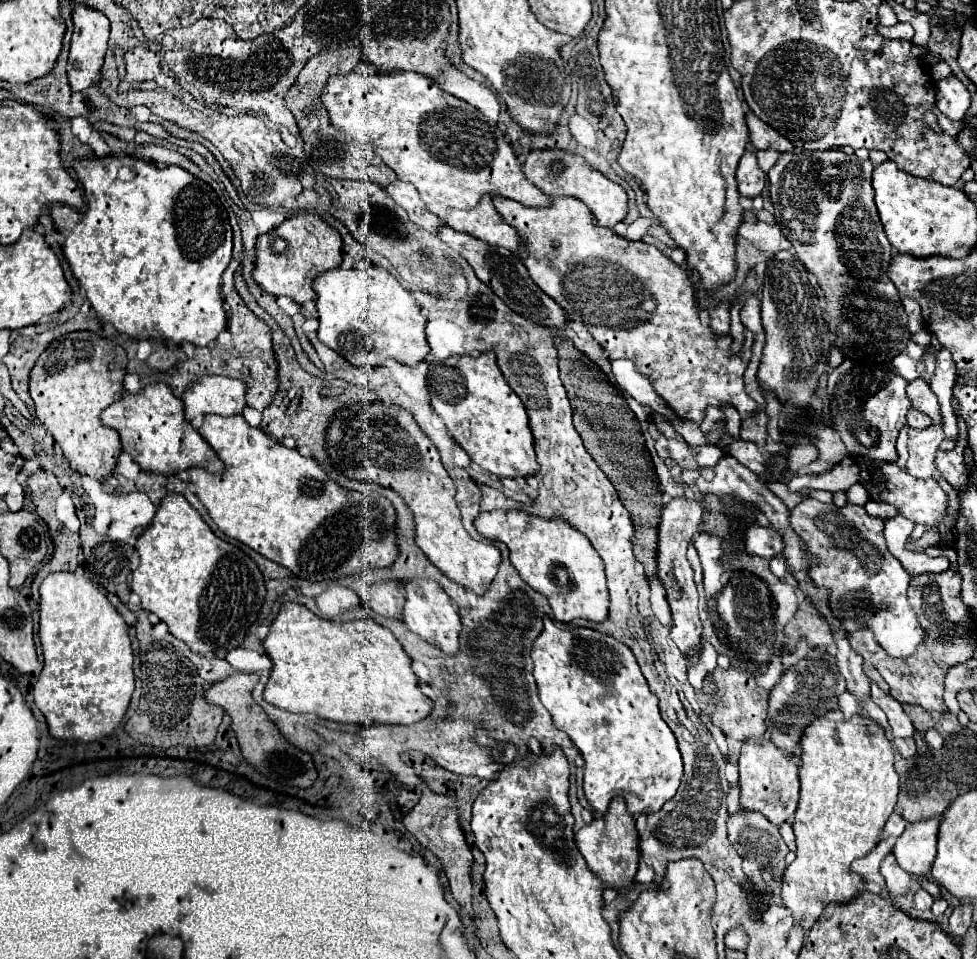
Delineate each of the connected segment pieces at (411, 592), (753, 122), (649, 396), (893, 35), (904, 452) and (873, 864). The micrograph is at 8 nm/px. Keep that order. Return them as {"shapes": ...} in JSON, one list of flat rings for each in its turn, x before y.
{"shapes":[[[420,580,416,582,406,582,406,604,404,604,404,624,418,634,420,638,424,638,426,642,434,644,436,648,440,648,444,654,454,656,460,648,460,630,462,630,462,622,460,622,460,614,458,608,454,606,452,598,448,598,448,594,444,594,444,590,434,582,434,580]],[[754,114,746,116,746,124,748,124,748,130,750,130,750,140,756,148,760,148,760,150,778,150,778,152,790,152,794,148,788,138,784,138,780,132,776,132,768,124,764,124]],[[612,360,610,364,612,364,612,374,616,378,616,386,622,388,628,396,638,400,642,406,652,408,654,412,666,414,670,418,676,416,674,410,670,410,666,406,666,402,654,392,650,380,646,376,642,376,640,372,636,372,632,360]],[[898,22,896,26,892,26,892,28,886,28,886,26,878,26,878,32,880,32,880,35,884,38,890,40,910,40,910,38,914,36,914,30,912,30,912,26,910,26,910,24,900,24,900,22]],[[908,424,902,428,902,432,900,432,900,436,897,439,897,451,899,454,899,458,896,461,897,466,901,470,906,470,906,464,908,459,908,448,907,448,907,439,908,439]],[[890,838,890,840,884,840,880,842,872,852,868,852,868,856,852,862,852,870,856,874,860,874,866,882,876,882,880,888,884,888,884,878,880,876,880,862,884,860,884,856,892,850,896,838]]]}

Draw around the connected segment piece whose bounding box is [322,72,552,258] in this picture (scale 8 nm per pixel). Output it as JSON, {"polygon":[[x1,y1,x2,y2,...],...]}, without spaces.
{"polygon":[[352,72,348,76,332,76,322,92,322,104,330,114,330,122,338,130,352,136,360,144,370,144,400,180,410,182,418,190,420,198,426,202,426,208,436,214,446,226,454,228,456,232,476,236,490,246,504,246,506,250,512,250,512,254,518,254,518,258,526,256,524,240,496,212,492,198,502,196,532,208,548,208,552,204,552,198,524,178,518,156,504,140,498,124,480,114,480,110,444,92,428,76,416,72,392,72,374,76,360,76]]}

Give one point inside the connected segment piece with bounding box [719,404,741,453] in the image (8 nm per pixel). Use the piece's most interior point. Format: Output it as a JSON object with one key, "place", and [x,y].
{"place":[733,419]}

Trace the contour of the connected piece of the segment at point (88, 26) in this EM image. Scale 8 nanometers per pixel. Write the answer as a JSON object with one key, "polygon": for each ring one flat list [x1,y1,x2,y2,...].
{"polygon":[[82,4,74,8,74,36,72,36,70,58,66,66,68,82,74,92,86,90,88,86,94,86,100,82,100,70,104,64,104,54,108,50,108,34,110,34,110,20,104,14,90,10,88,6,82,6]]}

